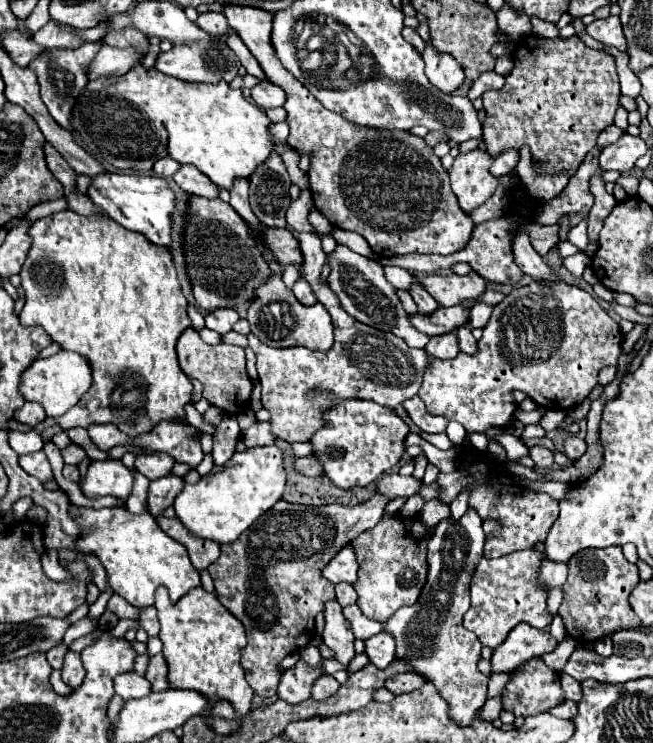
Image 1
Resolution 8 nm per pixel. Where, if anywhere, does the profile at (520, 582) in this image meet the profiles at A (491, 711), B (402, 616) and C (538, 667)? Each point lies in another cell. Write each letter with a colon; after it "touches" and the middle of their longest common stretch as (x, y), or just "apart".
A: apart
B: touches (469, 606)
C: apart

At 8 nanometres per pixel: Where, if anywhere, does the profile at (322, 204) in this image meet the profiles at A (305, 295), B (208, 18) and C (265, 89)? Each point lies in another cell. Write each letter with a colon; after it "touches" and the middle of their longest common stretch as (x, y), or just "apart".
A: apart
B: touches (227, 20)
C: touches (281, 88)

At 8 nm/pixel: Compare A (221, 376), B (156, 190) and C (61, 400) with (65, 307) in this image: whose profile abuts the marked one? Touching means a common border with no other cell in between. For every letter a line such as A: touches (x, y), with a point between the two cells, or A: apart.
A: touches (177, 355)
B: touches (133, 230)
C: touches (89, 387)

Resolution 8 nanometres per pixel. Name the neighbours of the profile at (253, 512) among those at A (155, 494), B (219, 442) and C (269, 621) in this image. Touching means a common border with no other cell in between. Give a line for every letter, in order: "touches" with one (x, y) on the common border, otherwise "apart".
A: touches (178, 494)
B: touches (225, 461)
C: touches (250, 525)

